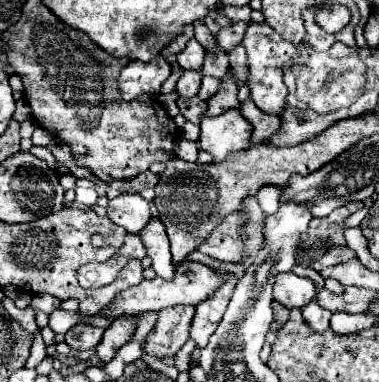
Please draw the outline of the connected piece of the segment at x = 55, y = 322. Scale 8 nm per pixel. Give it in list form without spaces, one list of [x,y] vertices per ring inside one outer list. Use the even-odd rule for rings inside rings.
[[[57,309],[57,311],[49,313],[47,317],[49,317],[49,327],[53,329],[53,333],[67,333],[75,323],[81,323],[77,313],[63,311],[63,309]]]

